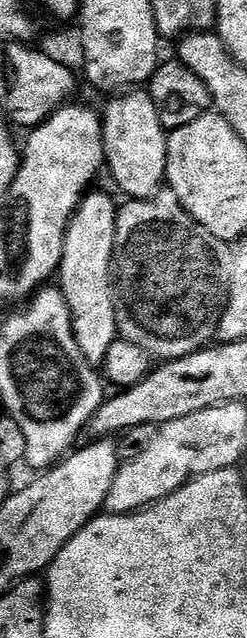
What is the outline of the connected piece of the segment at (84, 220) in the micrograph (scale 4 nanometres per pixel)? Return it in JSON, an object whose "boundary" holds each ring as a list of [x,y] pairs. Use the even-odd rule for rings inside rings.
{"boundary":[[[88,191],[79,203],[79,209],[71,215],[57,273],[57,287],[62,290],[71,311],[73,334],[77,338],[77,346],[81,346],[81,354],[85,354],[92,366],[99,366],[109,354],[109,346],[113,346],[119,336],[111,278],[119,208],[109,193],[95,191]]]}

